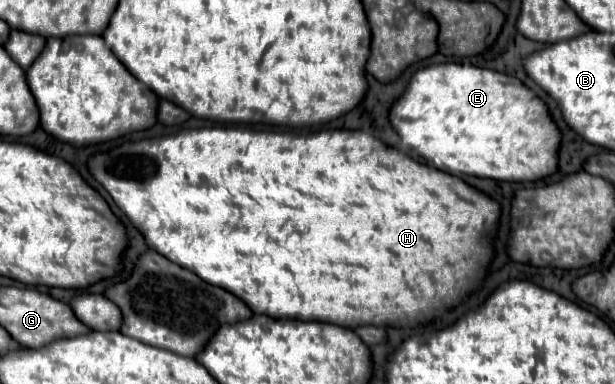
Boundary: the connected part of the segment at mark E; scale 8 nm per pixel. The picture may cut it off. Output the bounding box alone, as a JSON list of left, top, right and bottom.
[391,62,563,182]

